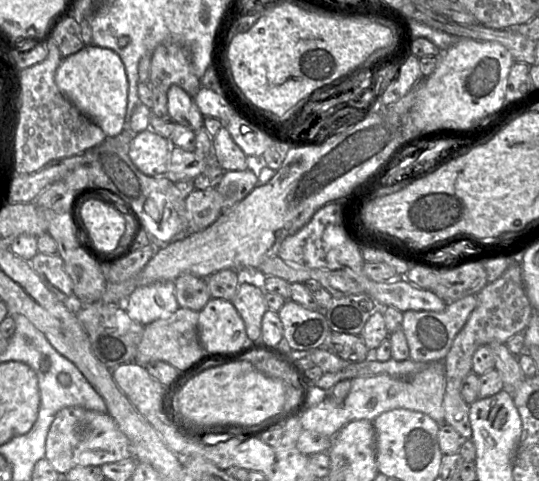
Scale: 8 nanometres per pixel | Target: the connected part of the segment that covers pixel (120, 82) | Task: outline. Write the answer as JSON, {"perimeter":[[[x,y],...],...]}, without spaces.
{"perimeter":[[[86,45],[68,57],[63,57],[55,73],[60,92],[89,120],[99,126],[108,138],[126,128],[128,79],[120,56],[111,49]]]}

